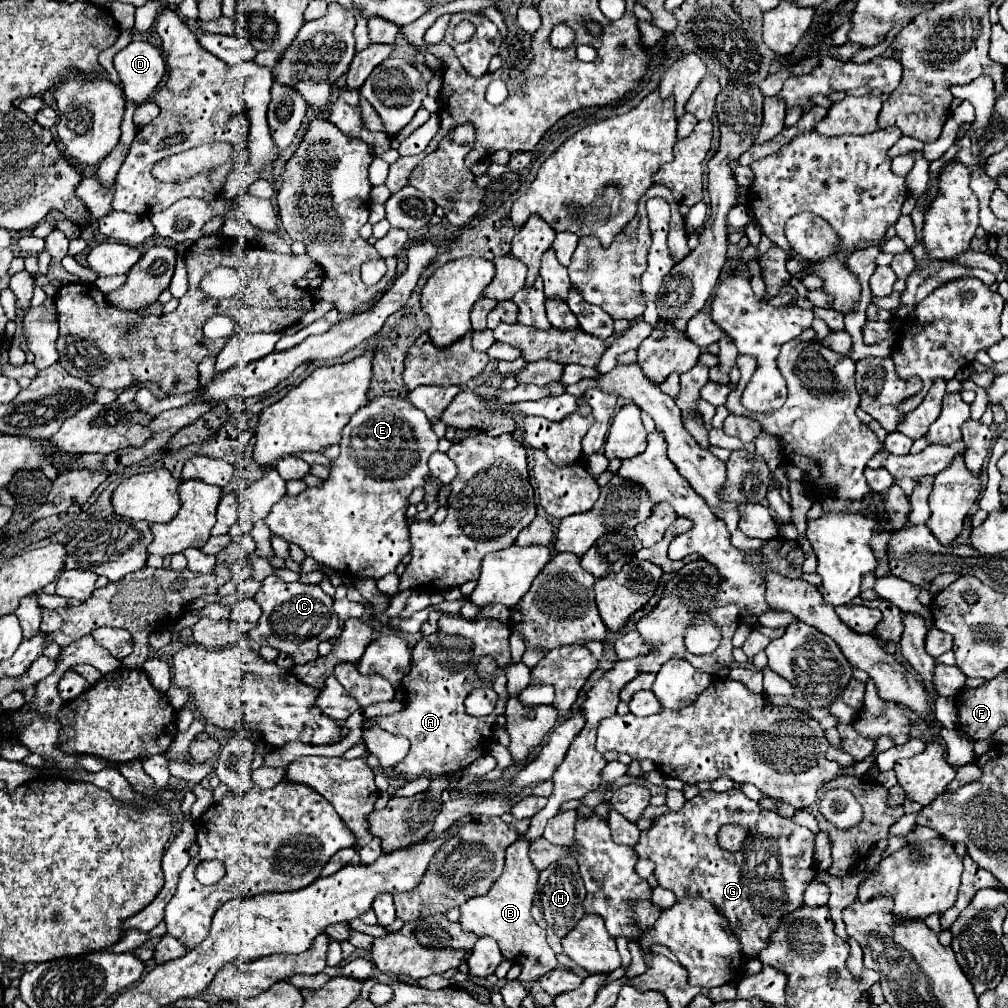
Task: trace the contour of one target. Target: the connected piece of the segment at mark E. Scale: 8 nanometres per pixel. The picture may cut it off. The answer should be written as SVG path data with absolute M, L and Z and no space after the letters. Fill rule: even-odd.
M387 396L375 398L361 408L341 434L341 454L331 462L329 478L325 478L319 488L305 488L293 498L285 496L277 506L273 506L265 522L273 534L281 536L289 544L297 544L303 548L305 556L335 568L341 576L379 580L381 576L395 572L397 564L411 550L405 518L409 504L407 498L415 488L425 486L425 478L429 476L427 460L437 450L439 438L421 410L413 408L407 400Z

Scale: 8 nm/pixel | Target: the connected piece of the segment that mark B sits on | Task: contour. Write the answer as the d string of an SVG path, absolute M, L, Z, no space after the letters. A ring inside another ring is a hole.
M519 838L515 844L511 844L507 850L505 850L505 870L503 874L495 880L495 884L491 886L491 890L485 894L485 896L473 896L469 898L463 906L461 906L461 926L463 930L467 932L475 932L477 936L491 936L499 948L501 948L501 954L511 960L511 962L517 962L523 966L521 970L521 976L519 980L537 980L541 978L543 974L551 972L555 966L557 966L557 958L555 958L555 952L549 948L547 940L545 940L545 930L539 928L531 916L531 904L533 904L533 896L535 896L535 888L537 888L537 878L539 878L539 872L535 870L533 862L529 860L529 840L525 838Z

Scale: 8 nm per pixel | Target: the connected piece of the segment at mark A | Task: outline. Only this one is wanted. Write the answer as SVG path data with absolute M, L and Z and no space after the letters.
M445 612L437 628L437 644L427 646L421 638L411 652L411 670L403 678L407 704L393 716L371 718L367 724L377 724L391 734L401 734L411 742L411 750L395 772L403 774L407 782L421 778L425 772L429 778L453 774L467 768L473 760L485 754L491 736L495 716L473 718L465 712L463 700L473 686L487 684L475 676L475 664L479 656L497 656L497 662L507 666L511 662L509 652L509 626L503 626L493 618L465 618L461 614Z

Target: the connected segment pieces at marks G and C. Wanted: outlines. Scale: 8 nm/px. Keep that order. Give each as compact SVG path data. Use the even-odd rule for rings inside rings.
M741 790L727 792L699 792L695 798L687 800L685 806L677 812L667 812L653 820L653 826L641 832L641 838L635 846L639 858L647 858L655 862L653 876L661 884L661 888L671 890L677 900L681 898L705 898L711 902L729 922L731 932L737 936L741 944L741 952L745 956L757 956L761 948L769 942L767 938L777 930L777 922L799 908L803 904L805 884L813 880L817 874L815 866L815 834L807 826L799 826L793 818L783 818L775 810L761 808L759 802L749 800ZM725 824L739 824L749 830L743 840L741 850L729 852L719 844L719 830Z
M269 576L255 594L255 602L261 606L263 614L257 622L257 628L249 632L249 638L259 646L273 646L287 652L295 664L307 664L319 658L317 646L323 640L335 638L339 630L339 618L333 610L333 600L321 590L319 584L287 584L277 576Z

